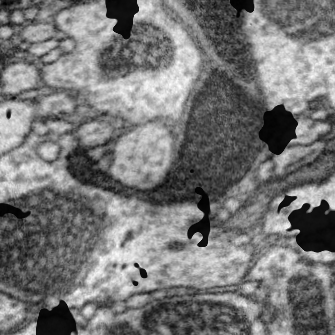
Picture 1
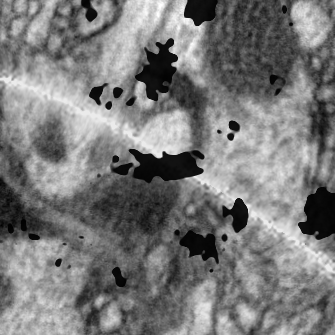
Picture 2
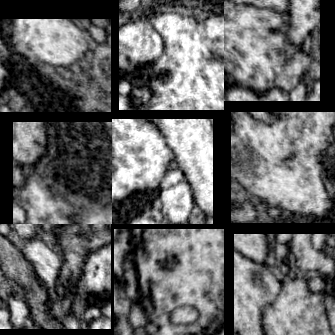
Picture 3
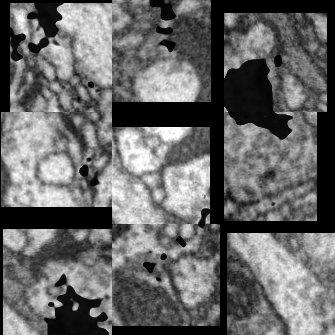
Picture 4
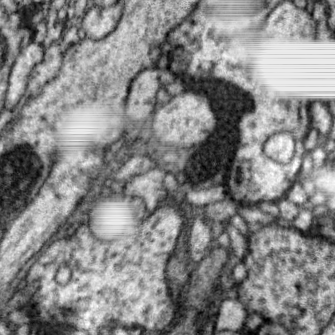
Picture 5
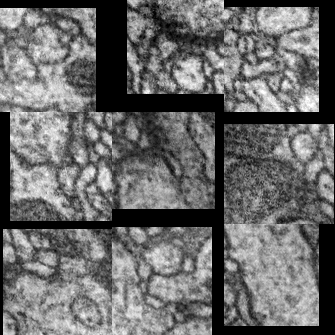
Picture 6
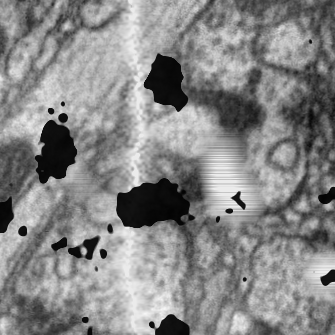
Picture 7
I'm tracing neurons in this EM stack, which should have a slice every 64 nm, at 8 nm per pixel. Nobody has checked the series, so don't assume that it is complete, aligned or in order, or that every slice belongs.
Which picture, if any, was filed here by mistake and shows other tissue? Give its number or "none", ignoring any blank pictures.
6

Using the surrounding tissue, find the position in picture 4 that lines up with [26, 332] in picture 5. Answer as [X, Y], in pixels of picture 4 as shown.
[15, 242]

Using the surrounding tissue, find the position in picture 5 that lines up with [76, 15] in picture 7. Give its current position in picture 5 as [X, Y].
[79, 26]

